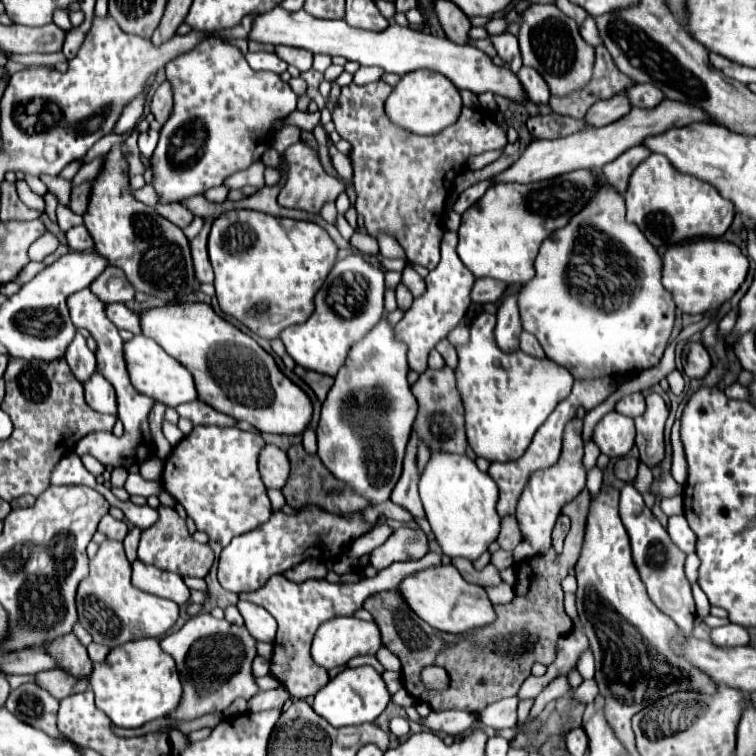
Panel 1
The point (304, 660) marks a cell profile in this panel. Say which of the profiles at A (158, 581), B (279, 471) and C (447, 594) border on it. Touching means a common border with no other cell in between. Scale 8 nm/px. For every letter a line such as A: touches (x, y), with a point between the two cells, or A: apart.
A: apart
B: apart
C: touches (416, 571)

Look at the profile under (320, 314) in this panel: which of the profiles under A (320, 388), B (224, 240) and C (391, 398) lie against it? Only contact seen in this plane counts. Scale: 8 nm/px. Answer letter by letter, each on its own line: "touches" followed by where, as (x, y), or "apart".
A: touches (314, 370)
B: touches (313, 302)
C: touches (354, 344)

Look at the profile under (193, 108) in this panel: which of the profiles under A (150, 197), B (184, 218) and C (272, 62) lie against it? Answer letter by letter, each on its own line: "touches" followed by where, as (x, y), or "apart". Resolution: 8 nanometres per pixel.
A: touches (156, 191)
B: touches (169, 201)
C: touches (258, 70)

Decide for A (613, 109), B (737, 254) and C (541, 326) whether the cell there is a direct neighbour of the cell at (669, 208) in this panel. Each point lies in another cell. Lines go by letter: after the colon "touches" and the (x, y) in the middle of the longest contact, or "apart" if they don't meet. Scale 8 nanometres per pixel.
A: apart
B: touches (692, 238)
C: touches (638, 227)

